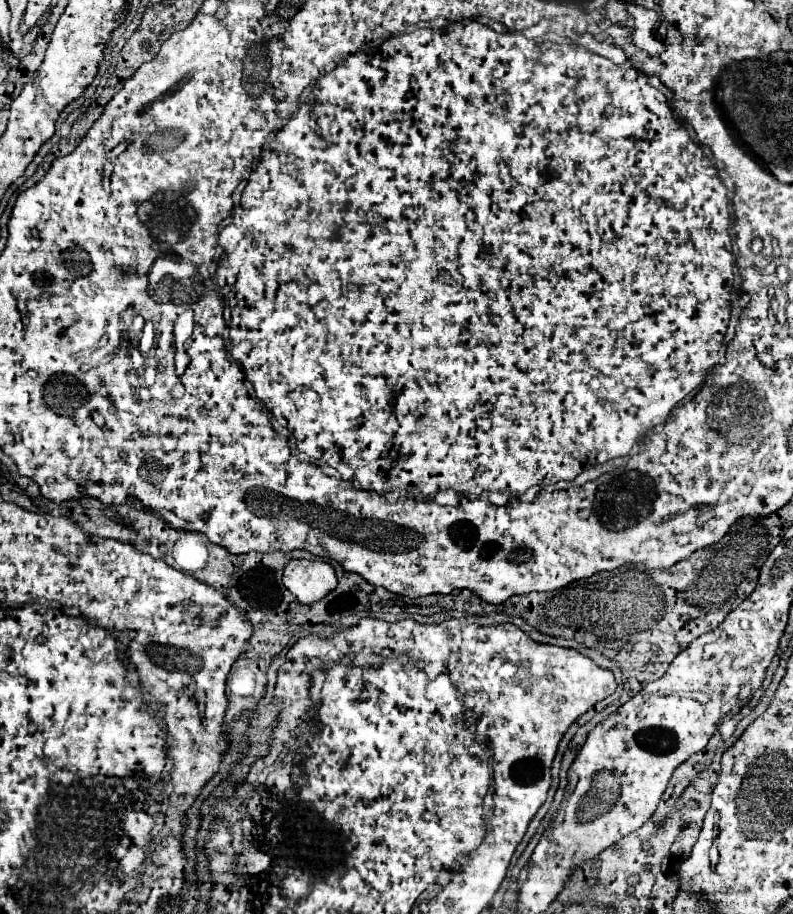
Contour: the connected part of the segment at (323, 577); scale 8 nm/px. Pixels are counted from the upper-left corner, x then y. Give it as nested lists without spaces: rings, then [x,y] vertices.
[[[291,560],[285,564],[283,584],[301,604],[313,604],[337,586],[337,578],[323,560]]]

